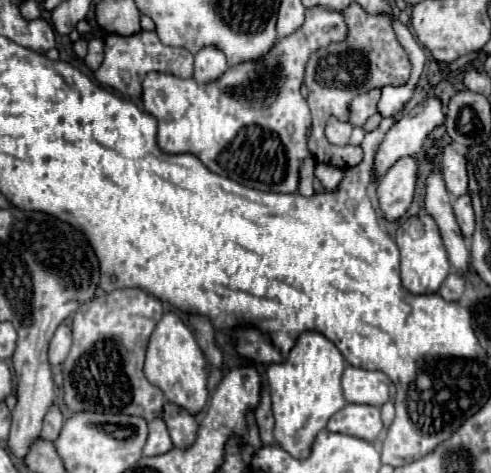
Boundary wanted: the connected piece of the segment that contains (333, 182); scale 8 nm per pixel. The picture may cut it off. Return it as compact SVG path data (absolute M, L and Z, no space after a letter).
M317 163L317 167L315 167L315 177L323 183L325 189L333 191L333 189L337 189L337 185L339 185L339 181L341 181L343 171L337 169L337 167L331 167L331 165L321 165L321 163Z

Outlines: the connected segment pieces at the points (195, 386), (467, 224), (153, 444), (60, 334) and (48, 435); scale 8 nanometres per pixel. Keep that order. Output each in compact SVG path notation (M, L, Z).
M165 313L157 329L153 331L153 337L149 339L149 347L147 347L145 377L165 393L167 401L187 409L191 415L201 413L209 403L211 395L207 387L209 381L207 357L205 353L201 353L191 329L177 313Z
M469 195L457 197L453 201L453 211L455 211L455 217L457 217L457 223L459 223L463 237L469 239L473 235L473 229L475 229L475 215L473 215L473 207L471 207L471 197Z
M153 419L149 423L149 437L147 437L147 443L143 447L143 455L155 457L155 455L163 455L171 449L173 449L173 443L171 443L165 421L163 419Z
M59 325L51 343L49 343L49 363L55 367L55 365L61 365L67 357L71 349L71 329L69 325Z
M53 405L49 409L49 413L45 415L45 421L43 421L43 431L41 431L41 437L45 441L55 441L61 433L61 427L63 427L63 417L61 417L61 411Z

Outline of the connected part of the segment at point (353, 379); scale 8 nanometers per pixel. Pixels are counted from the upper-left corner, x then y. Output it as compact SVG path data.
M347 367L343 373L343 393L347 403L367 403L381 407L389 399L389 377L381 371Z

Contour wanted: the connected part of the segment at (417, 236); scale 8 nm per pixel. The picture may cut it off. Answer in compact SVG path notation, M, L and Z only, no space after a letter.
M425 211L409 217L395 233L395 241L401 253L401 281L403 287L409 293L421 295L421 293L437 293L443 279L447 277L447 273L451 271L451 263L447 259L447 251L445 245L441 241L439 229L433 221L433 217L429 217Z

